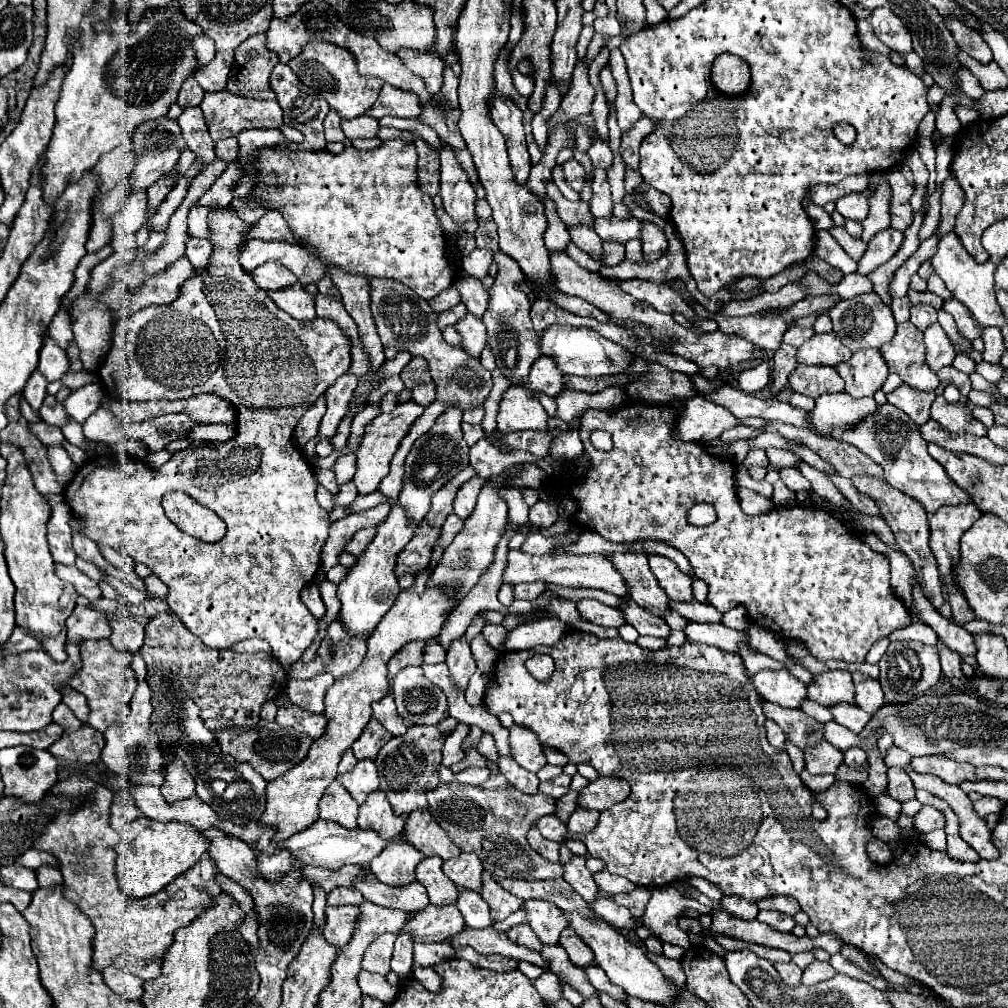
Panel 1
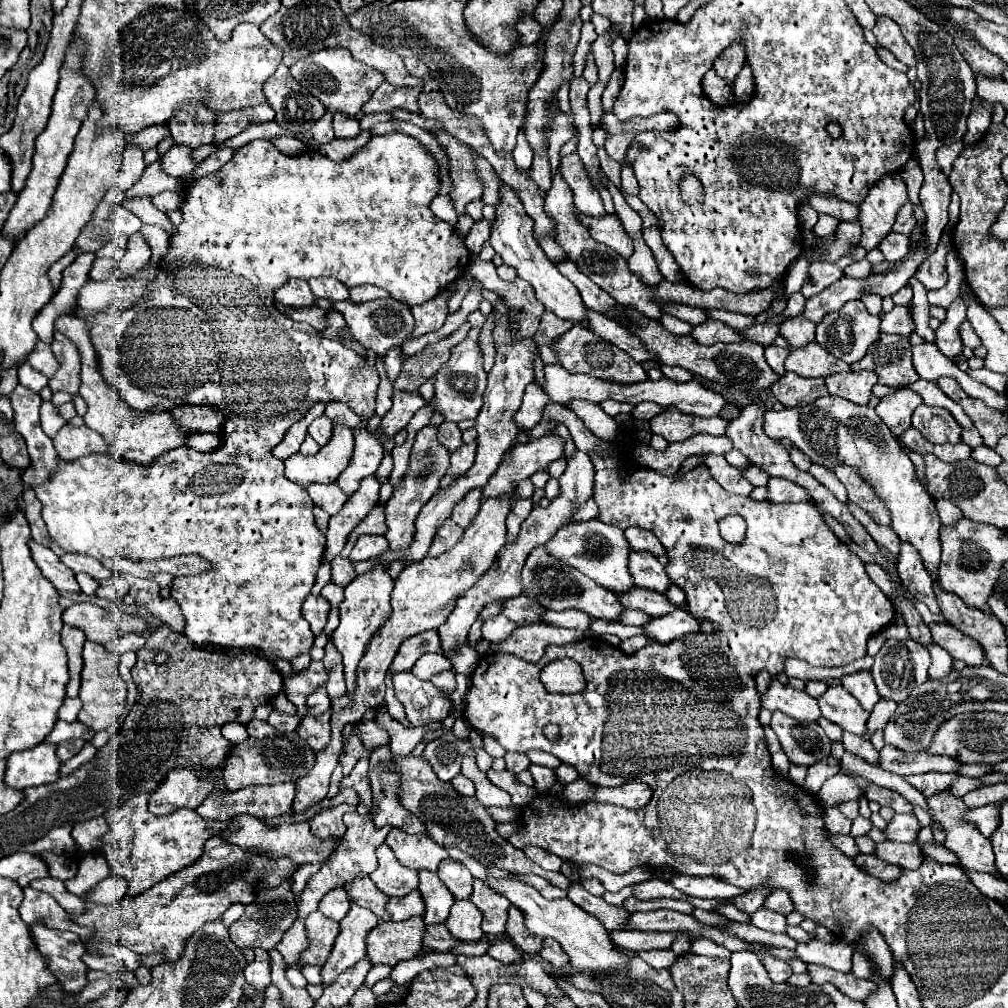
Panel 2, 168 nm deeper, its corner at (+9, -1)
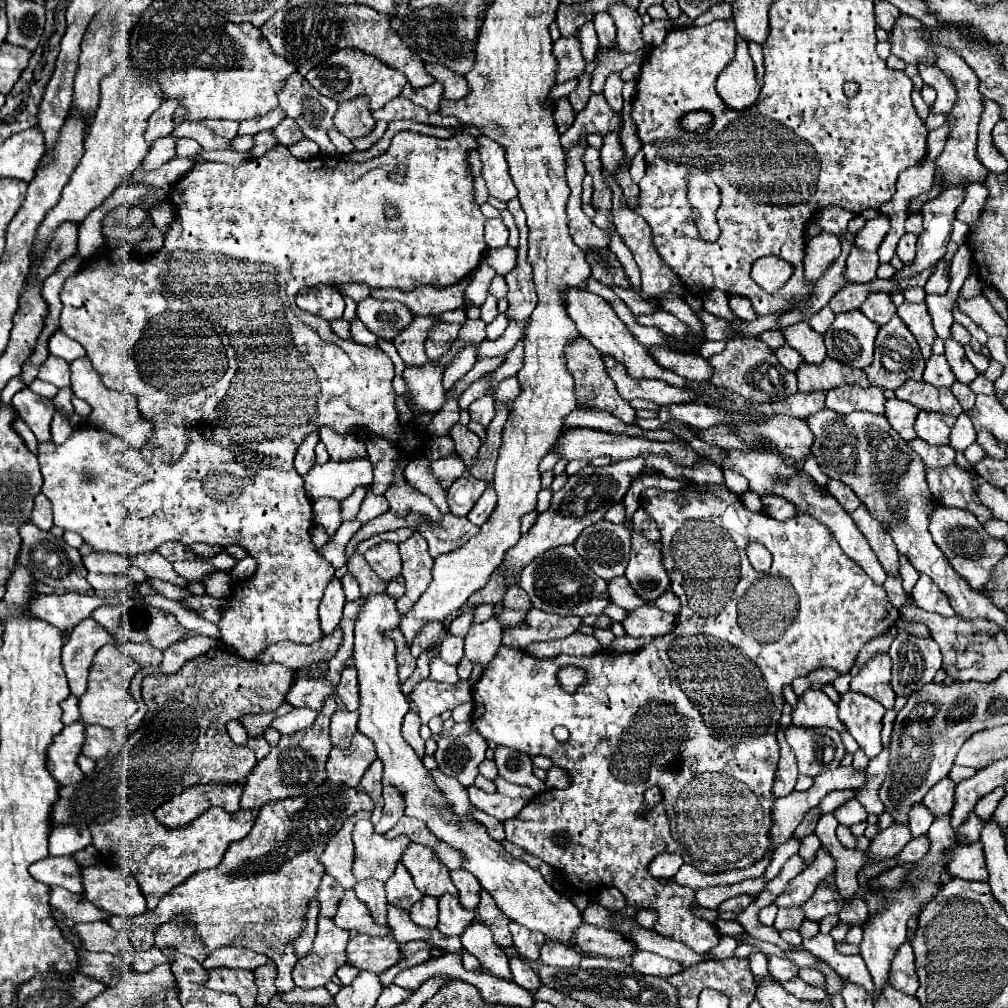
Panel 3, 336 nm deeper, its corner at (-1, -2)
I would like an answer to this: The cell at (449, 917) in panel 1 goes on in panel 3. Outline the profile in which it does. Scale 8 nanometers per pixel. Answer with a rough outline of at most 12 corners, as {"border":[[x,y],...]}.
{"border":[[357,934],[347,946],[349,964],[377,974],[403,952],[391,934]]}

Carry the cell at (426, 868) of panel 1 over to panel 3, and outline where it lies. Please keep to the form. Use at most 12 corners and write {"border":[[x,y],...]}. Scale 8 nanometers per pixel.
{"border":[[457,896],[439,898],[443,936],[461,936],[475,912],[459,904]]}

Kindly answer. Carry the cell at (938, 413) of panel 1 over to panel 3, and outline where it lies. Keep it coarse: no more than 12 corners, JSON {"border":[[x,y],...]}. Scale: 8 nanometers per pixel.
{"border":[[921,410],[917,436],[929,444],[949,444],[955,416]]}

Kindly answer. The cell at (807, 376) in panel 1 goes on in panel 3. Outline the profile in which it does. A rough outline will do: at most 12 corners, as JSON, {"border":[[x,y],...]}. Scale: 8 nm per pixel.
{"border":[[797,392],[773,402],[777,414],[807,418],[821,410],[825,392]]}

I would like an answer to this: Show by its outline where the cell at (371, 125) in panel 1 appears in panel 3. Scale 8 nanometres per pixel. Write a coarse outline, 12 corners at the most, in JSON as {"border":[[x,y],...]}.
{"border":[[369,100],[339,102],[333,124],[347,138],[369,134]]}

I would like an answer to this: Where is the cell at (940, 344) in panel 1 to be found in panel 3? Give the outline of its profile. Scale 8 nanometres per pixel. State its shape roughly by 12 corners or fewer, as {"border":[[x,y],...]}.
{"border":[[945,356],[927,358],[923,380],[937,388],[951,388],[955,374]]}

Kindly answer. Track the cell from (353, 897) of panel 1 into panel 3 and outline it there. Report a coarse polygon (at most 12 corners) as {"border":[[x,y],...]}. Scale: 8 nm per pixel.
{"border":[[347,890],[333,922],[339,928],[357,930],[369,936],[375,926],[367,906]]}

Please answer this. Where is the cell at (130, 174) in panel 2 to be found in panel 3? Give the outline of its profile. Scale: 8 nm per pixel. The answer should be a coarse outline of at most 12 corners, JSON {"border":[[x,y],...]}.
{"border":[[163,100],[151,114],[145,140],[171,134],[179,100]]}

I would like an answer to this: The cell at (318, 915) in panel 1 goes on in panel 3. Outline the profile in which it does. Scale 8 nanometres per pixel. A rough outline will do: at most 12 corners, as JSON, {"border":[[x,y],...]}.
{"border":[[357,820],[357,882],[389,880],[409,844],[387,840],[371,820]]}

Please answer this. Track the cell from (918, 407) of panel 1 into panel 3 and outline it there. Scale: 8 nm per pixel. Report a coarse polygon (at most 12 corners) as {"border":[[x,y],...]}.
{"border":[[897,398],[885,402],[885,416],[903,440],[915,438],[919,410]]}

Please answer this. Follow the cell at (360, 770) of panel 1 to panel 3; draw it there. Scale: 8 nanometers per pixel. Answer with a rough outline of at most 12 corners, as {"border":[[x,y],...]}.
{"border":[[375,760],[361,778],[361,786],[375,802],[371,822],[383,810],[381,764]]}

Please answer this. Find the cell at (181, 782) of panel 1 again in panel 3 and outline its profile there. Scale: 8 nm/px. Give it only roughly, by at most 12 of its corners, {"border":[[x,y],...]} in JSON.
{"border":[[195,784],[155,810],[169,828],[207,808],[237,812],[239,784]]}

